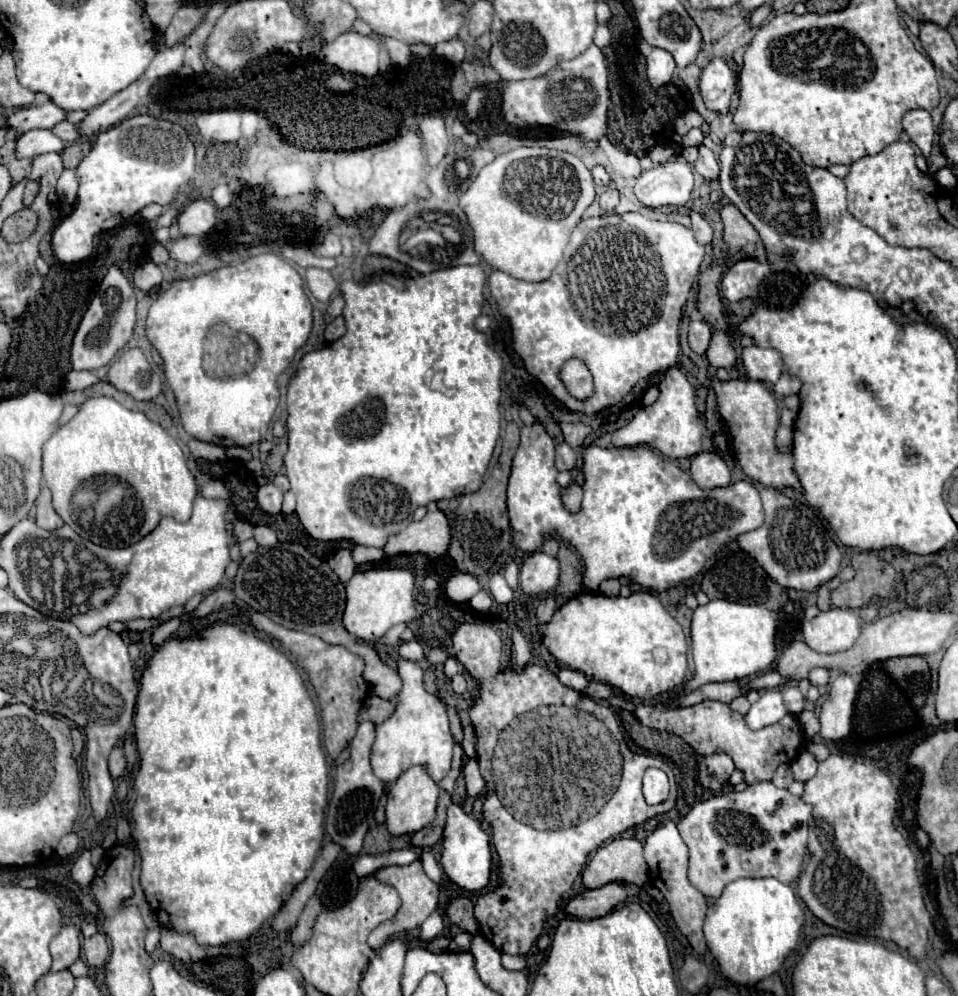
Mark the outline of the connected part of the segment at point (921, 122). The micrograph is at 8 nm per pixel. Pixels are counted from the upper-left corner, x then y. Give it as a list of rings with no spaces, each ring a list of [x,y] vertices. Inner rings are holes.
[[[925,108],[907,110],[903,114],[903,130],[923,150],[925,159],[929,160],[931,156],[931,142],[933,142],[933,136],[936,135],[930,113]]]

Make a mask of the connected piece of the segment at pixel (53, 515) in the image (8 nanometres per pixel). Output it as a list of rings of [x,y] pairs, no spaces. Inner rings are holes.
[[[41,488],[41,494],[35,502],[35,508],[37,508],[37,524],[45,530],[55,530],[55,528],[61,528],[63,526],[63,520],[61,516],[53,510],[51,506],[51,492],[49,488]]]

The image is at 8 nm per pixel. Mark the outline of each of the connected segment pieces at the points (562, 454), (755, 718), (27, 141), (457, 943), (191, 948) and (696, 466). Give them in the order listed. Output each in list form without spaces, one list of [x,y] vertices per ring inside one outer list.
[[[559,444],[557,446],[557,470],[573,470],[575,464],[577,464],[577,454],[567,444]]]
[[[765,690],[755,702],[749,712],[745,714],[745,724],[753,730],[761,730],[769,724],[779,722],[787,714],[787,708],[783,704],[783,696],[779,690]]]
[[[29,130],[17,138],[15,156],[17,158],[35,158],[47,152],[61,152],[67,144],[57,138],[51,130]]]
[[[461,932],[461,934],[457,934],[457,936],[451,940],[449,950],[451,950],[451,952],[467,952],[469,946],[471,946],[471,940],[473,940],[473,934]]]
[[[161,928],[161,948],[183,962],[199,962],[205,958],[205,948],[191,934],[179,934],[167,928]]]
[[[699,452],[691,458],[691,476],[699,488],[719,488],[731,482],[731,472],[717,452]]]

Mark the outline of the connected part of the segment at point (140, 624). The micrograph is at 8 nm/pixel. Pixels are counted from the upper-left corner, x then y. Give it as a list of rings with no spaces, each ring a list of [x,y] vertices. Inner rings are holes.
[[[131,620],[131,622],[127,622],[127,628],[129,630],[137,630],[137,632],[143,632],[143,630],[151,630],[151,628],[155,628],[155,626],[159,626],[159,620]]]

